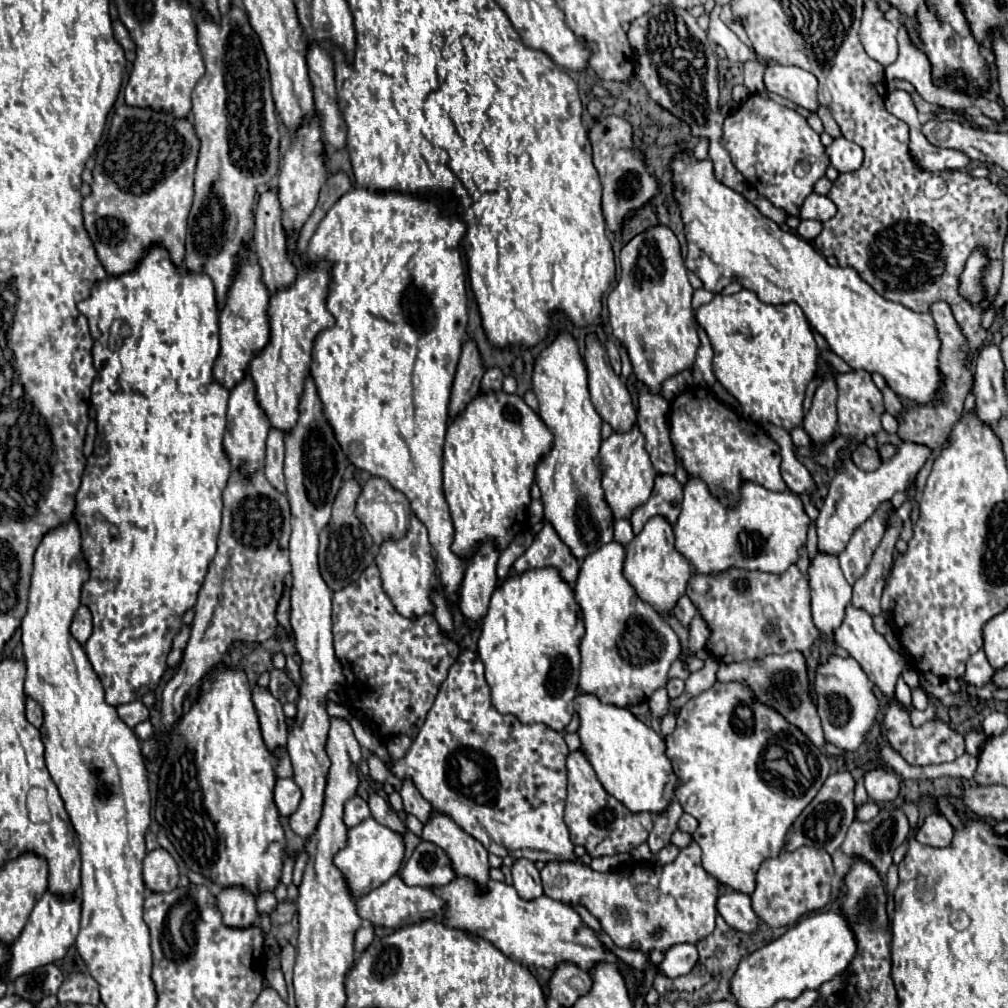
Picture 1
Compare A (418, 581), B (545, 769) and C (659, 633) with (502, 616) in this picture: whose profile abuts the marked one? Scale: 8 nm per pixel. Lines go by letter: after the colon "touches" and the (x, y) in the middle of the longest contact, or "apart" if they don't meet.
A: apart
B: touches (508, 714)
C: touches (579, 638)

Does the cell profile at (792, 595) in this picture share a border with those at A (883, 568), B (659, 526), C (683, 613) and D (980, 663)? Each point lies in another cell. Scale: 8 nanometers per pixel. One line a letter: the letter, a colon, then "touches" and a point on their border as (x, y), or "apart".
A: apart
B: touches (688, 582)
C: touches (692, 602)
D: apart

